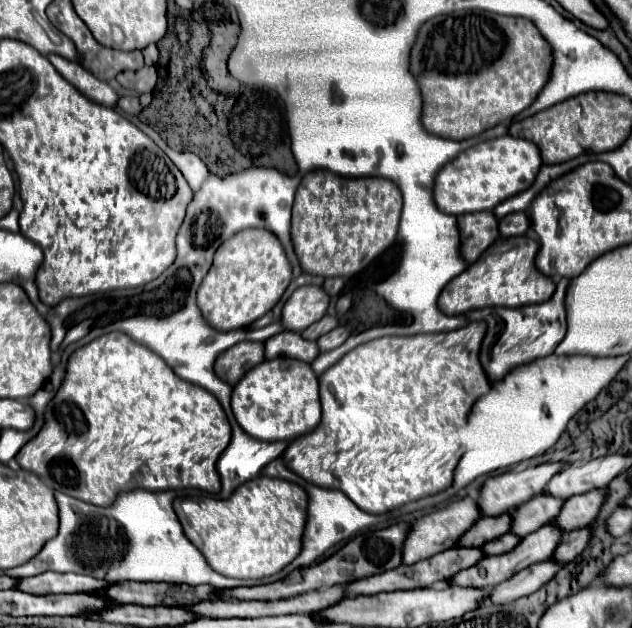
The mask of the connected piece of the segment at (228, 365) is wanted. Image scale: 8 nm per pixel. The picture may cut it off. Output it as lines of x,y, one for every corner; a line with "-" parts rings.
242,341
216,357
216,375
224,379
228,385
234,385
244,375
244,371
252,369
262,361
264,361
264,345

